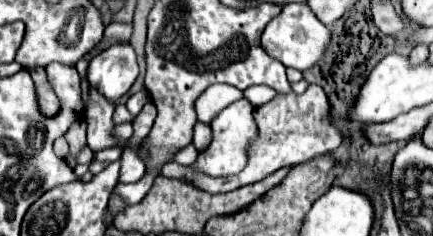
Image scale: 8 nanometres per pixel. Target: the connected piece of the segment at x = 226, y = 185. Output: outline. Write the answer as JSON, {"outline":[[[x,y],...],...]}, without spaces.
{"outline":[[[311,84],[303,94],[277,94],[275,100],[255,108],[255,122],[259,126],[259,138],[249,150],[249,164],[245,166],[243,172],[237,176],[227,176],[227,178],[211,178],[203,174],[195,174],[187,166],[169,162],[163,166],[161,174],[169,178],[179,178],[193,182],[197,188],[205,192],[231,192],[247,184],[255,184],[269,174],[281,170],[281,168],[291,168],[295,164],[301,164],[305,160],[311,160],[315,156],[333,152],[337,146],[343,142],[343,134],[337,126],[333,126],[331,120],[331,104],[325,94],[325,90],[317,84]]]}

